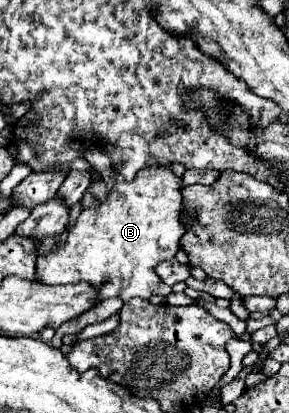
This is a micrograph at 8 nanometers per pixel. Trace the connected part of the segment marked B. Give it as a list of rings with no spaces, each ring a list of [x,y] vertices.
[[[157,164],[143,168],[131,182],[127,182],[121,174],[115,174],[115,186],[107,192],[107,200],[99,202],[97,208],[83,208],[79,218],[67,226],[67,240],[57,250],[37,258],[37,276],[41,282],[49,285],[54,282],[89,282],[93,286],[101,286],[101,298],[119,296],[125,302],[131,298],[151,298],[153,294],[169,296],[171,288],[157,280],[153,268],[177,254],[179,240],[187,232],[187,222],[195,222],[195,212],[185,210],[181,196],[181,178],[173,174],[171,166]]]

